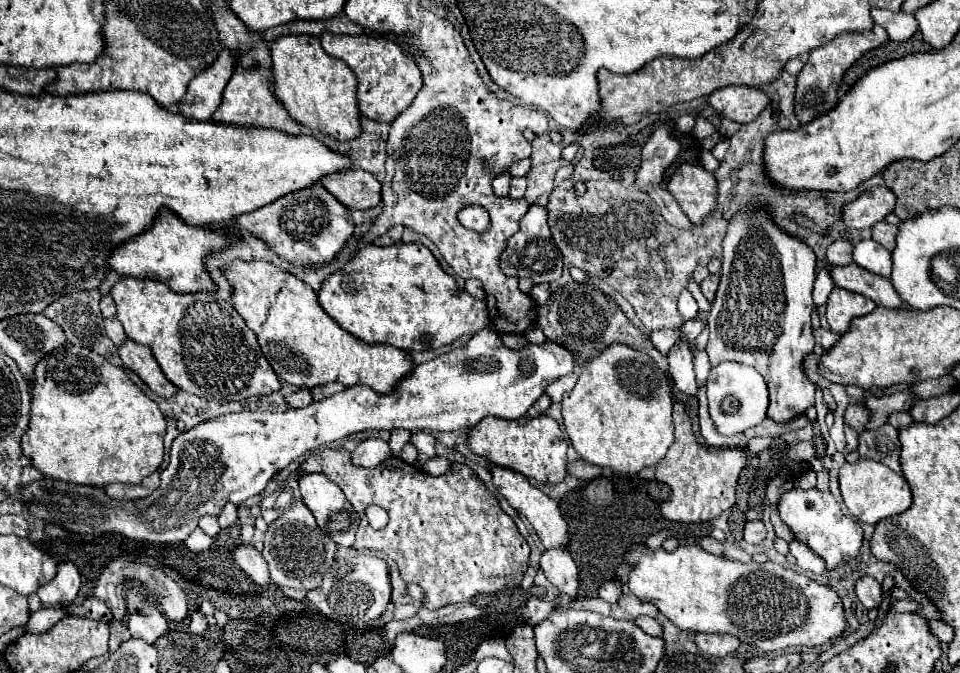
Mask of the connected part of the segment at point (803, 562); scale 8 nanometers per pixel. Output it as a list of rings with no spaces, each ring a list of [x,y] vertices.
[[[790,541],[790,553],[796,557],[796,563],[800,569],[804,569],[806,573],[812,573],[812,575],[824,575],[826,573],[826,565],[824,561],[812,553],[812,549],[808,549],[804,543],[800,541]]]

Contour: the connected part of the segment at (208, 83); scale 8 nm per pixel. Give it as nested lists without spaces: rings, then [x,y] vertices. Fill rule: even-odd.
[[[222,49],[214,65],[210,65],[204,75],[196,75],[188,85],[184,99],[180,101],[180,113],[190,119],[210,121],[218,103],[222,101],[222,91],[232,77],[236,65],[234,55],[228,49]]]

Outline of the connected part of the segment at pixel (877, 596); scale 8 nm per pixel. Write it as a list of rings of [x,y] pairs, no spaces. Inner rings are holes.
[[[864,577],[856,583],[856,597],[866,609],[874,609],[882,603],[882,587],[876,579]]]

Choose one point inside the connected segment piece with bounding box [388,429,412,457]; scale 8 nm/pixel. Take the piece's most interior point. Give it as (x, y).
(398, 439)

